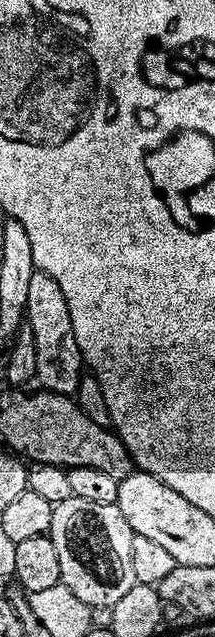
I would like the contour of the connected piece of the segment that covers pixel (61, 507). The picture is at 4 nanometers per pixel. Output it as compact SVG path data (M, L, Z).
M68 498L68 502L60 502L54 505L52 514L52 526L48 533L52 538L52 543L56 546L58 557L60 558L60 574L62 582L68 590L72 590L81 602L87 604L91 609L94 607L113 608L132 586L138 583L136 574L132 567L132 538L134 531L132 526L120 514L117 504L112 506L100 506L96 502L88 502L84 498Z

